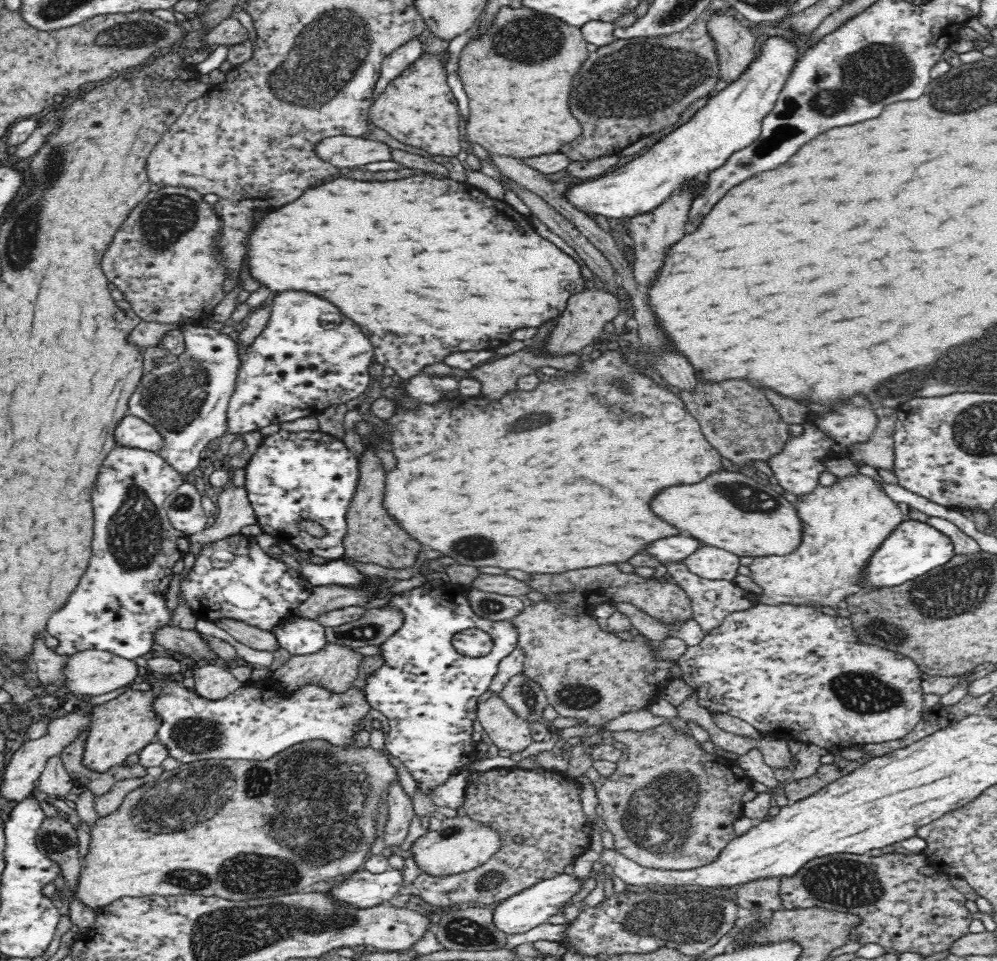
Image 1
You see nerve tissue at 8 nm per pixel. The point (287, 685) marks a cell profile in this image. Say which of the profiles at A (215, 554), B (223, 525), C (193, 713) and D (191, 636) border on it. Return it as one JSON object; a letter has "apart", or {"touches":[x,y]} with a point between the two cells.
{"A":"apart","B":"apart","C":{"touches":[320,686]},"D":"apart"}

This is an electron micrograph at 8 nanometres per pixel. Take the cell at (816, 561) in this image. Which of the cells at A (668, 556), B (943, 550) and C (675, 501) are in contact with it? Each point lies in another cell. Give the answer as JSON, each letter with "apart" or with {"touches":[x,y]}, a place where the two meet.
{"A":"apart","B":{"touches":[876,551]},"C":{"touches":[800,537]}}

